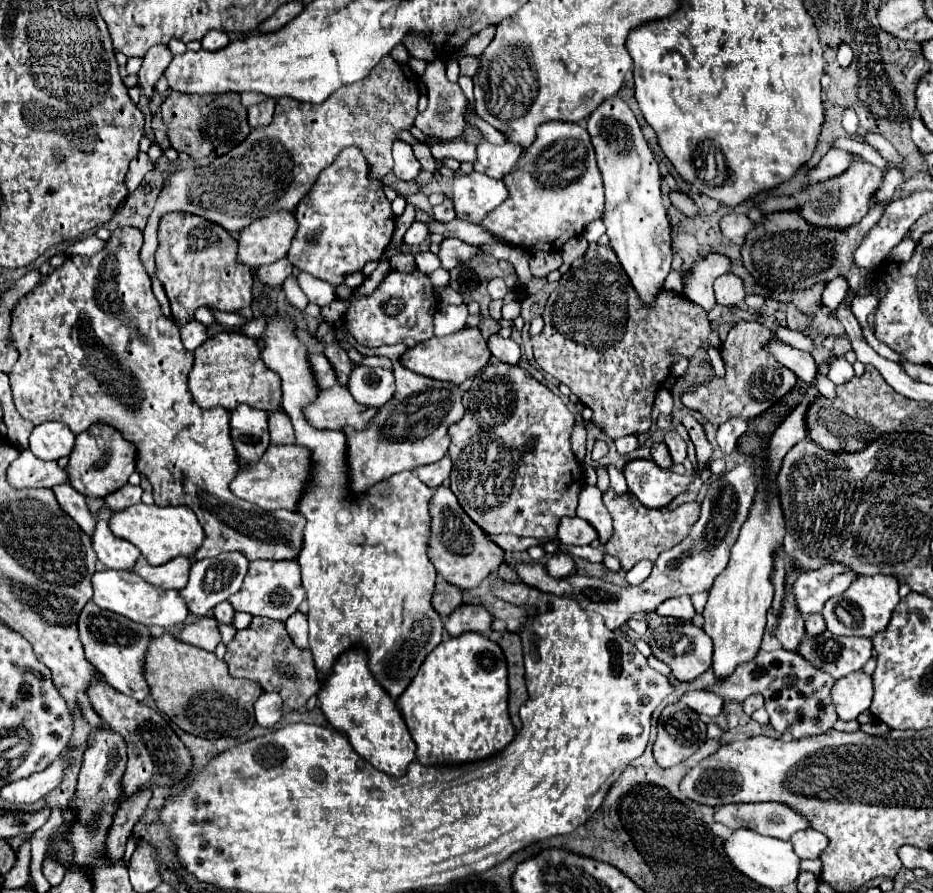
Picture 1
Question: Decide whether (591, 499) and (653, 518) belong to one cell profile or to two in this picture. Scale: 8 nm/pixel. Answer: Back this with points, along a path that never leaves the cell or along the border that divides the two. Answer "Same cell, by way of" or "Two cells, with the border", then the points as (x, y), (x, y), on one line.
Two cells, with the border (602, 544), (609, 541), (614, 533), (613, 518), (602, 500), (603, 492)

